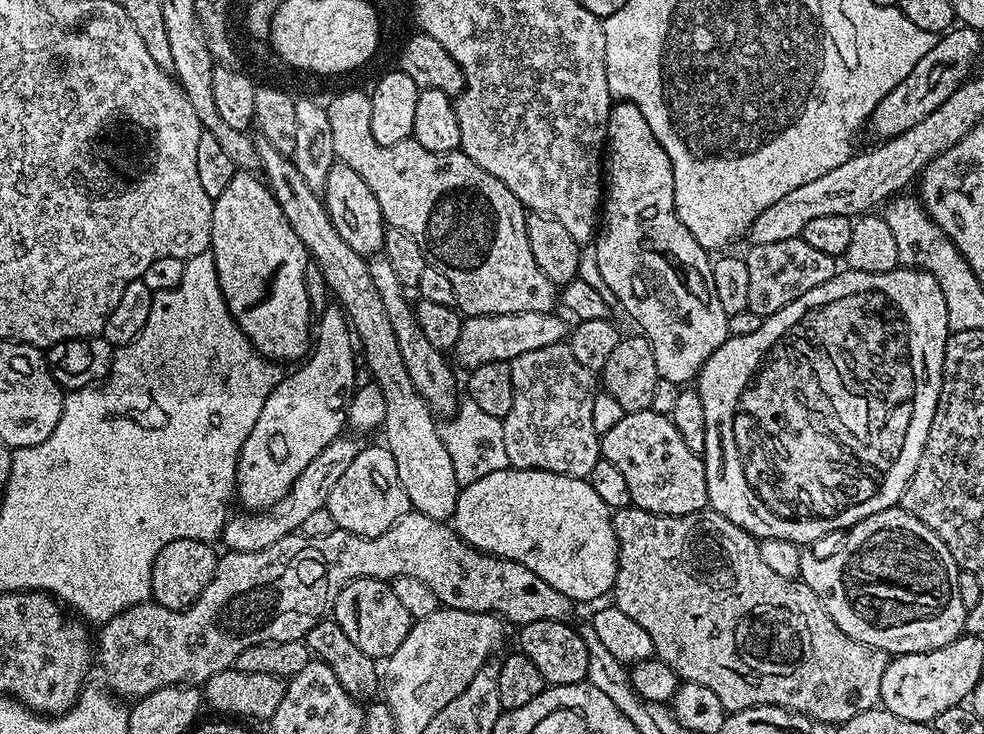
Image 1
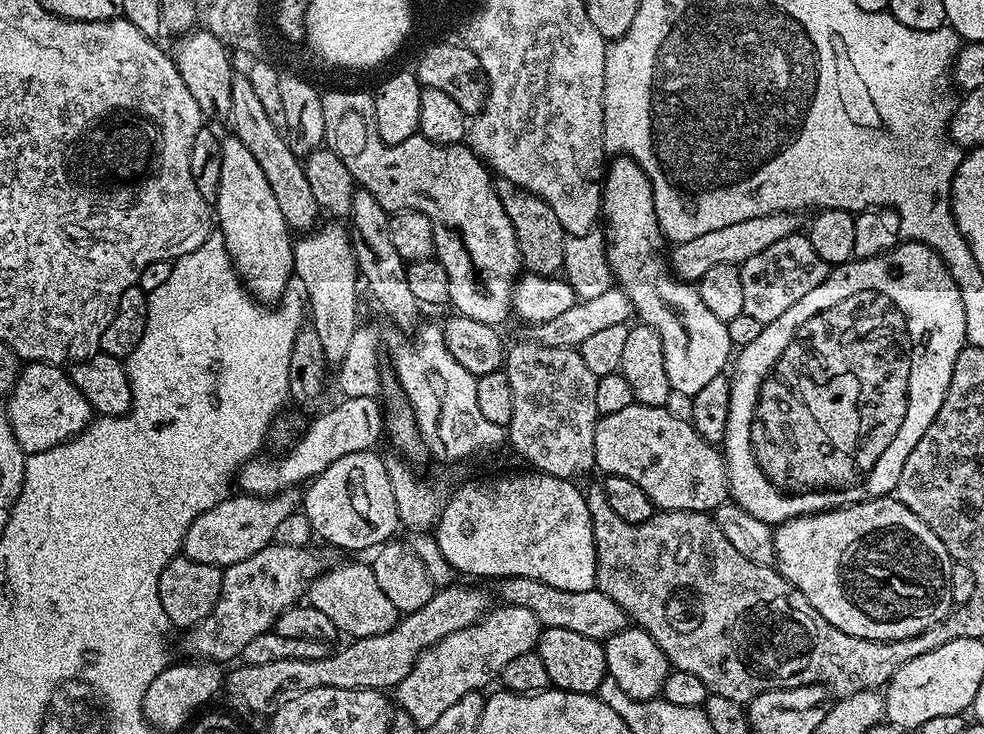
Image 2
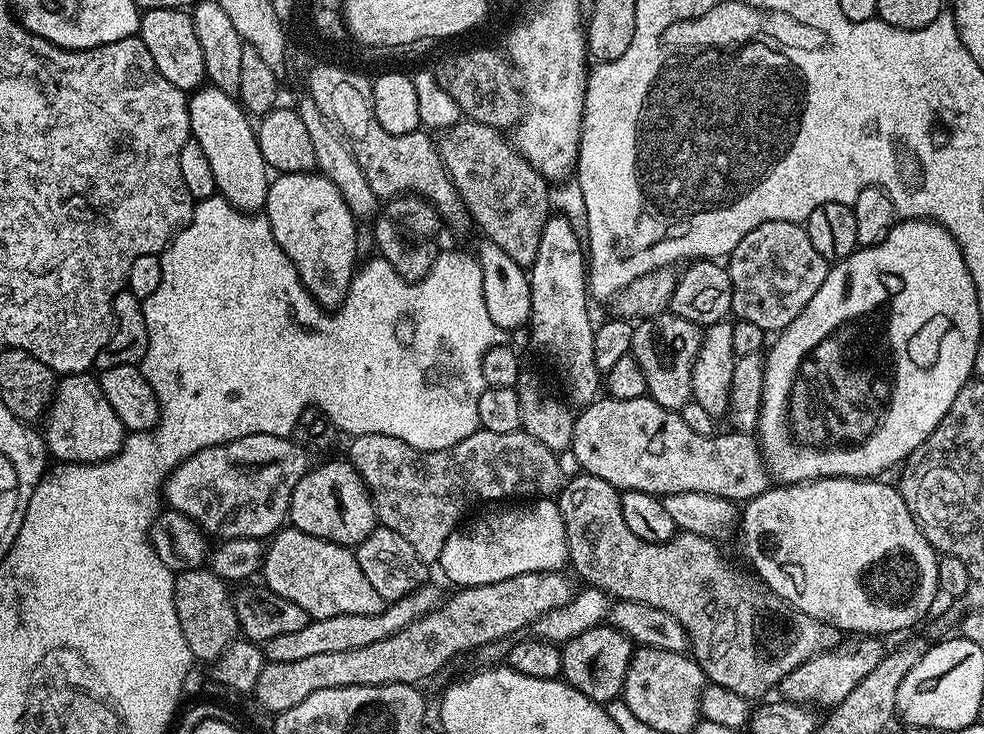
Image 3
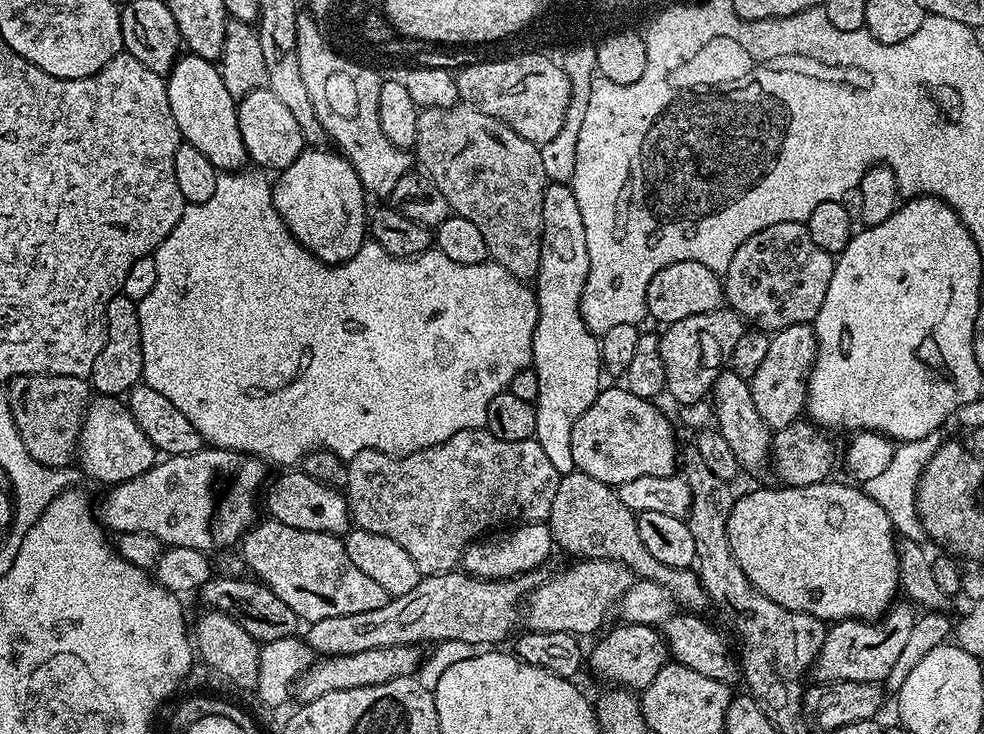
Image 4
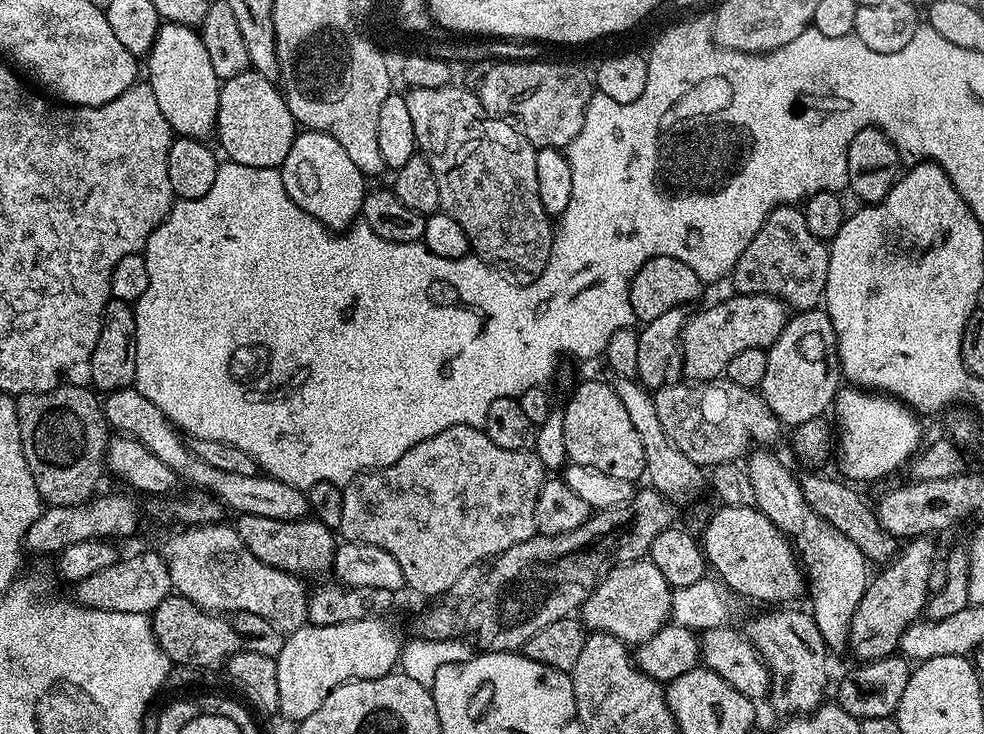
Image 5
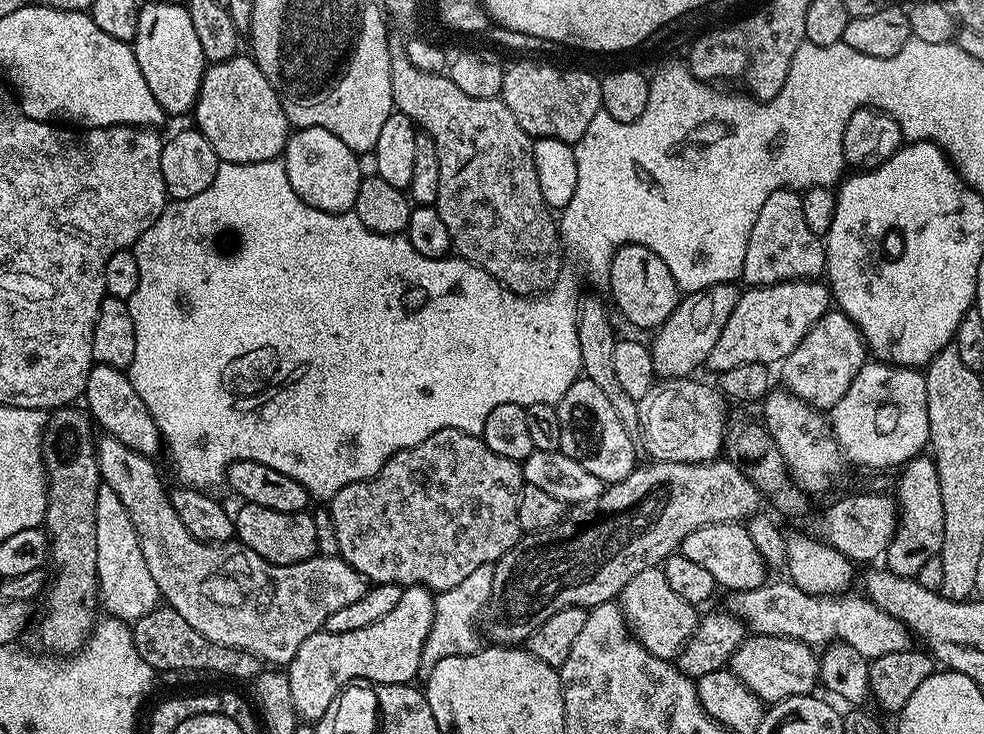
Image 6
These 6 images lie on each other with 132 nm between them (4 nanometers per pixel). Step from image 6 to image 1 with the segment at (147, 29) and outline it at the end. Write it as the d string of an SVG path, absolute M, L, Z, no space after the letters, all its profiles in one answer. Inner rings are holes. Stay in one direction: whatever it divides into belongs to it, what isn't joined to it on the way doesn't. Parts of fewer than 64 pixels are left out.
M248 170L237 171L236 176L230 178L230 186L226 186L226 190L222 190L222 194L214 201L210 251L216 263L218 282L226 298L228 313L236 319L236 325L248 335L251 344L267 360L273 362L303 361L309 355L310 337L314 332L314 315L304 281L304 275L310 266L310 257L298 234L290 230L286 214L282 214L274 194L259 175Z

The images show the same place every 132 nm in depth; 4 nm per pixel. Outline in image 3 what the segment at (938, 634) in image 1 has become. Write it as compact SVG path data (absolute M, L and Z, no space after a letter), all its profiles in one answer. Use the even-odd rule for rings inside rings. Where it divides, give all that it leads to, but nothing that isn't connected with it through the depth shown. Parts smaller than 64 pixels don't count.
M831 476L823 480L813 480L803 484L774 486L760 496L747 501L742 508L742 536L744 548L748 551L751 571L759 576L774 594L788 601L802 614L818 618L824 624L839 628L841 633L848 632L900 632L911 624L916 624L932 608L940 592L938 586L938 553L932 543L920 533L920 526L910 514L906 502L900 496L899 487L883 484L880 478L843 478Z

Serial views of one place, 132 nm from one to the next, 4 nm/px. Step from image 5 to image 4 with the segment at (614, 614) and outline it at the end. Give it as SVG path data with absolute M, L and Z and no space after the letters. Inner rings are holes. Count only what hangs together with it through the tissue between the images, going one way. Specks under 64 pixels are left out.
M581 559L573 568L544 580L529 591L524 609L524 622L529 632L571 632L584 638L604 620L608 603L619 597L630 584L630 574L622 566L604 560Z

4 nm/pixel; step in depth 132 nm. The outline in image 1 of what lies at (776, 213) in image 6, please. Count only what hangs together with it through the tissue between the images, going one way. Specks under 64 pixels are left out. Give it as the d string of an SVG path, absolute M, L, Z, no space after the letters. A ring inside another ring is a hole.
M801 236L786 238L782 242L766 242L752 244L749 252L743 257L750 283L748 284L748 311L760 317L773 316L782 306L802 298L806 290L814 290L814 286L822 286L822 282L830 282L838 271L837 257L822 254L815 246L810 246Z

